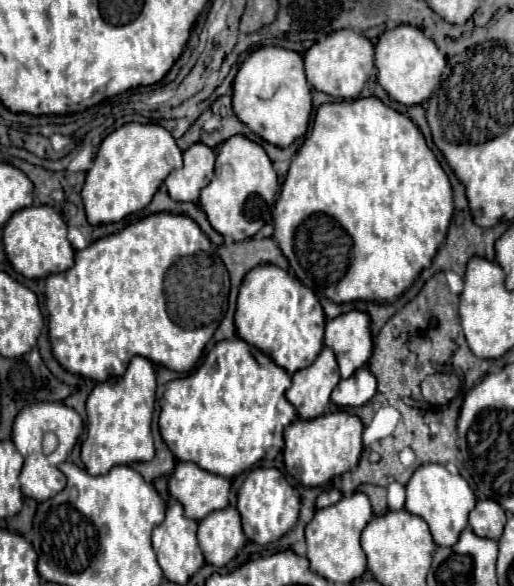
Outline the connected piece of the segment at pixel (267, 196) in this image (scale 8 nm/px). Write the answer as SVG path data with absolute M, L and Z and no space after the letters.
M243 134L231 136L217 148L215 178L201 190L199 206L217 232L233 240L245 240L255 236L271 218L277 188L277 174L265 148Z

